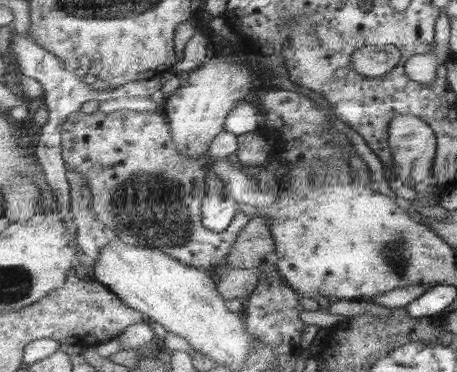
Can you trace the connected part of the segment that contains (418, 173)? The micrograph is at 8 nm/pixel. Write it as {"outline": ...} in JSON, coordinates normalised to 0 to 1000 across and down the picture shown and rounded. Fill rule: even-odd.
{"outline":[[[902,306],[871,312],[858,328],[853,358],[869,489],[912,503],[926,497],[928,487],[943,484],[954,449],[954,422],[961,414],[961,379],[954,349],[941,328]]]}

